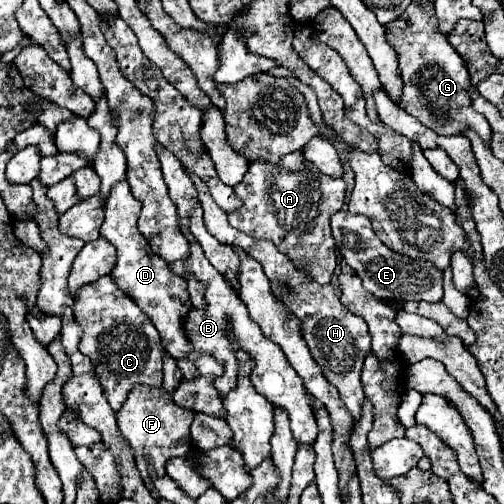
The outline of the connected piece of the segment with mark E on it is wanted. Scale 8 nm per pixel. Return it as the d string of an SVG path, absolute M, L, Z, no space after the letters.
M339 210L331 218L331 230L341 258L347 266L363 280L363 286L385 302L405 302L405 300L425 300L439 302L443 298L443 272L433 268L433 264L423 260L411 260L387 248L375 234L371 220L367 216L349 216Z

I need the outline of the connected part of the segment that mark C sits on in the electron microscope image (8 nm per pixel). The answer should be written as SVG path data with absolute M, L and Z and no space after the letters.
M109 274L101 276L101 280L89 284L87 288L81 288L75 302L75 322L83 328L79 350L89 356L91 362L97 360L93 362L95 378L103 386L103 394L115 412L119 412L121 404L127 400L127 394L135 386L161 386L165 356L161 338L137 304L133 304L133 300L129 300L123 292L117 292L117 286L109 280Z

